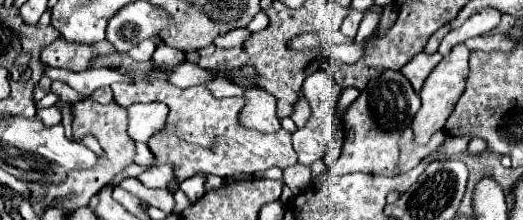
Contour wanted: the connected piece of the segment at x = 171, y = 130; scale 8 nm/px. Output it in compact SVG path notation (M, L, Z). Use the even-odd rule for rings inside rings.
M157 44L157 48L152 56L154 68L150 72L135 72L131 70L121 69L121 74L132 75L133 82L127 84L113 84L113 100L125 108L125 106L131 106L135 102L163 102L167 104L169 108L169 114L167 114L167 122L165 122L165 128L159 130L157 134L153 134L147 142L153 158L155 158L155 164L151 166L161 166L161 164L171 164L173 166L173 184L169 186L169 192L175 192L177 186L189 178L189 176L195 176L195 174L217 174L217 176L223 176L223 178L233 178L233 176L239 176L239 174L255 174L255 172L263 172L271 166L277 166L277 168L287 168L287 166L293 166L297 162L297 154L291 146L291 134L285 132L285 130L279 130L279 132L273 132L273 134L261 134L257 130L245 130L239 126L239 120L237 120L237 114L239 110L243 108L245 104L245 98L239 96L239 98L213 98L211 92L207 90L207 86L191 86L191 88L177 88L177 86L171 86L169 82L163 82L163 80L157 80L157 82L151 82L151 84L145 84L142 75L151 75L162 72L170 72L171 69L183 64L186 61L185 53L177 50L173 47L167 46L167 44Z

